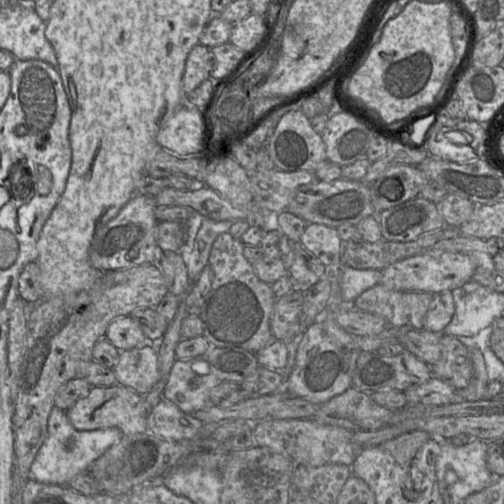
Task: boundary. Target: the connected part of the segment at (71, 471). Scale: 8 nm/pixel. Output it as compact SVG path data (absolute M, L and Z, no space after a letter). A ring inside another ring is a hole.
M54 406L48 418L47 437L30 467L30 479L44 484L68 486L76 475L87 472L97 458L122 438L123 433L117 427L79 431L70 423L66 411Z

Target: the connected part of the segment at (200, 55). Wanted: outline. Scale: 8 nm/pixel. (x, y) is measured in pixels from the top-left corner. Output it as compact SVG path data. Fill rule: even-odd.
M201 43L195 45L186 59L182 79L182 90L185 94L197 88L205 80L209 80L214 69L215 57L211 48Z

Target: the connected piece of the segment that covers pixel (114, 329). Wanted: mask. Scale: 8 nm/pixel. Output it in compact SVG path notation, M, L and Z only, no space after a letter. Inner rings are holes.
M131 315L114 318L108 325L105 338L120 352L143 345L147 341L140 324Z

